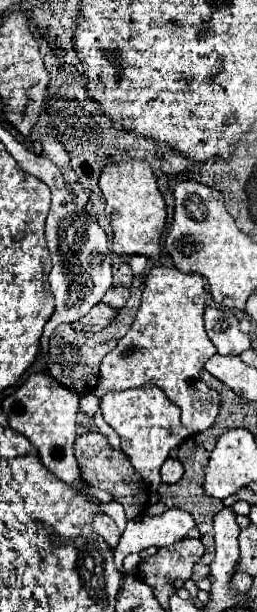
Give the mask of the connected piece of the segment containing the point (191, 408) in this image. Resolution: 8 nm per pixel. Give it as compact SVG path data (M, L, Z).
M164 265L154 267L146 277L142 305L130 331L100 365L100 379L94 395L100 399L106 393L140 387L144 383L158 385L166 397L180 407L182 425L190 433L202 433L212 427L220 409L220 397L200 379L204 363L216 353L214 343L204 331L204 301L206 293L202 275L182 273Z

